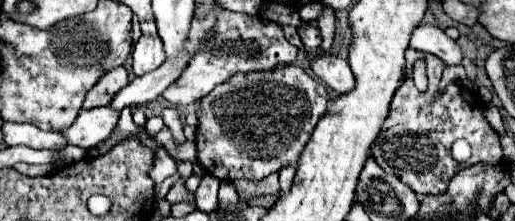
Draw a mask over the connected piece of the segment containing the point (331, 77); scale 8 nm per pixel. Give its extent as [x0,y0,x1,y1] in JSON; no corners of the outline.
[312,55,354,95]

